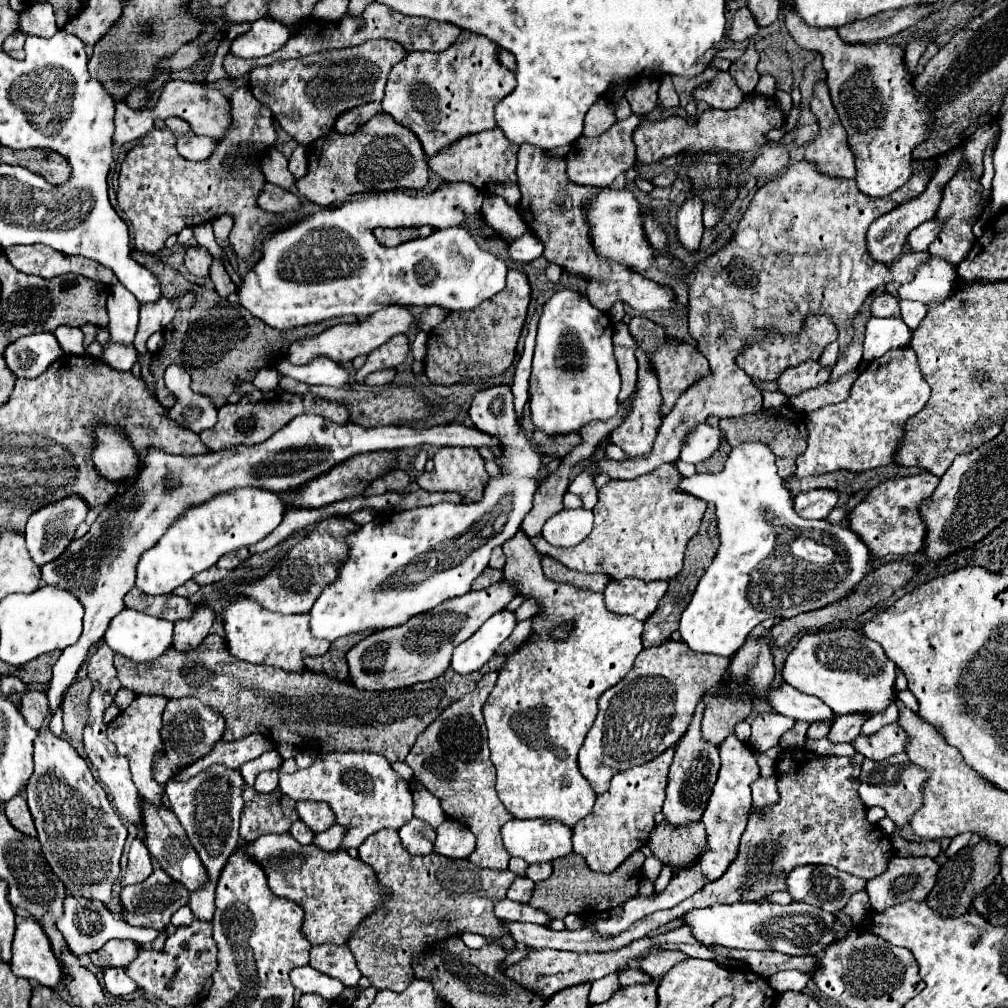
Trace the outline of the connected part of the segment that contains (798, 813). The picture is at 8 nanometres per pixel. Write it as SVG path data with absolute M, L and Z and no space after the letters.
M784 751L778 757L776 763L776 775L778 775L778 791L780 791L780 801L772 807L766 809L766 817L760 815L750 815L750 821L746 825L746 831L740 839L740 851L738 857L732 861L732 867L728 867L728 871L704 885L698 893L690 895L688 899L684 899L682 903L678 903L672 909L664 909L664 911L656 911L640 921L636 921L632 927L628 927L624 933L620 933L618 937L612 939L604 939L596 933L592 933L590 927L584 929L576 929L576 931L552 931L548 927L540 927L540 925L532 925L532 923L502 923L502 927L508 929L508 933L512 935L514 943L524 943L526 947L536 947L536 949L562 949L562 951L574 951L574 953L588 953L588 951L612 951L612 949L620 949L628 943L632 943L634 939L646 937L650 931L656 931L658 927L670 923L672 919L684 917L688 911L700 909L700 907L710 907L712 903L738 903L738 901L762 901L766 895L774 893L774 891L782 891L784 887L784 879L786 873L796 867L796 865L806 865L806 863L816 863L816 865L832 865L840 871L852 873L856 877L862 879L870 879L872 875L880 875L886 869L888 859L894 855L894 847L892 847L892 839L880 829L874 831L876 827L872 823L866 821L866 807L864 803L860 803L858 797L858 775L860 775L860 765L862 765L864 755L856 753L854 757L834 757L834 755L818 755L818 757L810 757L808 759L808 751Z

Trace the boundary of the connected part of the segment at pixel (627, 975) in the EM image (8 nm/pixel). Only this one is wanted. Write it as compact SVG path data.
M624 969L620 971L620 985L626 987L626 985L636 985L636 983L650 983L652 977L650 975L644 975L644 971L640 969Z

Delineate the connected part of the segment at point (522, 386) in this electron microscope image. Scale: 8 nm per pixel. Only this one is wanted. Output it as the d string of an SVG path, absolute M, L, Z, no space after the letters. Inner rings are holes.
M542 305L536 307L536 313L530 317L528 323L528 335L526 335L524 351L520 357L514 372L512 392L514 395L515 411L519 421L522 421L524 405L529 397L528 383L531 374L532 357L536 343L536 331L538 331L538 319L540 319Z

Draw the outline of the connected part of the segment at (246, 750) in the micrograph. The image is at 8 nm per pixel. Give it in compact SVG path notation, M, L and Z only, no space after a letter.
M248 735L244 739L236 739L236 741L220 741L212 747L212 751L204 757L200 757L198 761L190 763L188 767L182 767L172 781L186 781L192 779L194 775L198 775L200 771L212 767L212 765L224 765L228 769L238 769L242 763L256 759L258 755L272 751L274 743L270 739L266 739L264 735Z

